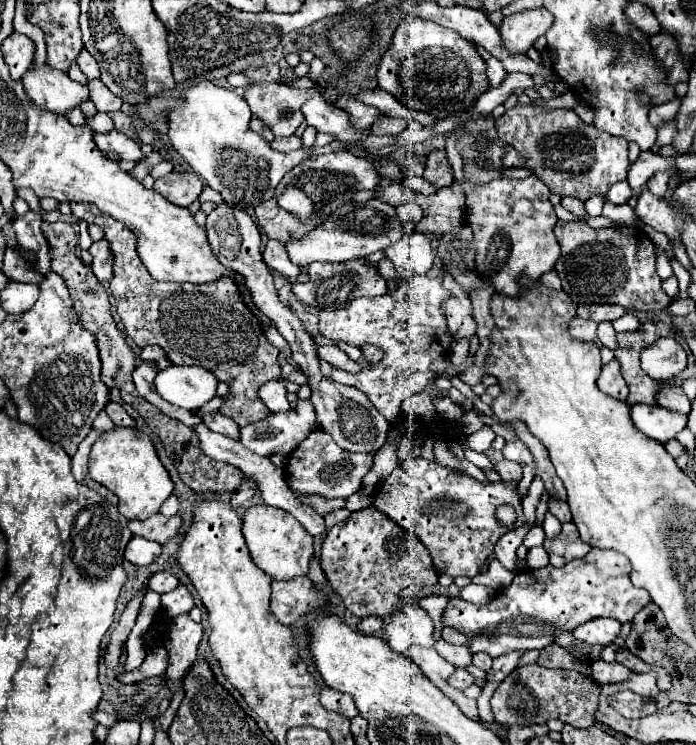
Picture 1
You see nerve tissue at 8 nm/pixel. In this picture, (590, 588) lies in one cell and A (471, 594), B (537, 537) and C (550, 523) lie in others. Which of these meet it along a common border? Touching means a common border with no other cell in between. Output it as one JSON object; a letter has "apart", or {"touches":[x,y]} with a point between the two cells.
{"A":{"touches":[477,604]},"B":"apart","C":"apart"}

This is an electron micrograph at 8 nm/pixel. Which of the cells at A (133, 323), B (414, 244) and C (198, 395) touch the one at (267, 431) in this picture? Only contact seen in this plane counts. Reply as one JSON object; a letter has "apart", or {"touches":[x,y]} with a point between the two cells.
{"A":{"touches":[257,421]},"B":"apart","C":"apart"}

